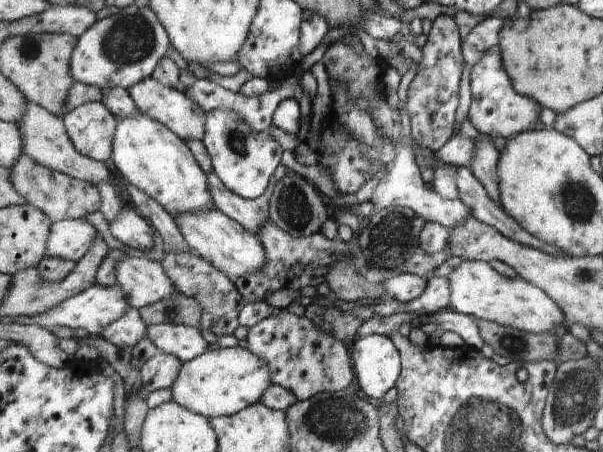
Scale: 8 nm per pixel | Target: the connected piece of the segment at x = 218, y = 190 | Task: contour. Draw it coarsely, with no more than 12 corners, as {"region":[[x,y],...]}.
{"region":[[213,171],[214,207],[258,235],[269,217],[277,184],[247,200],[232,193]]}

